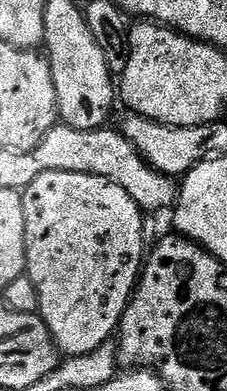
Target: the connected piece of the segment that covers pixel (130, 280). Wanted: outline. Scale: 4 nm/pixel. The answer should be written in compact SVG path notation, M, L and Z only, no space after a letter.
M50 171L38 175L38 179L34 179L34 183L30 183L23 189L22 196L24 198L24 246L26 247L24 264L26 266L26 276L32 280L38 291L39 315L46 323L57 350L63 356L65 353L69 359L92 357L96 350L113 340L114 334L119 330L120 320L126 311L128 301L136 291L136 283L140 280L142 266L146 260L146 245L144 249L145 214L138 207L138 203L134 203L134 199L130 199L130 195L126 195L126 191L122 191L122 187L118 187L118 183L98 175L78 175L70 171Z

